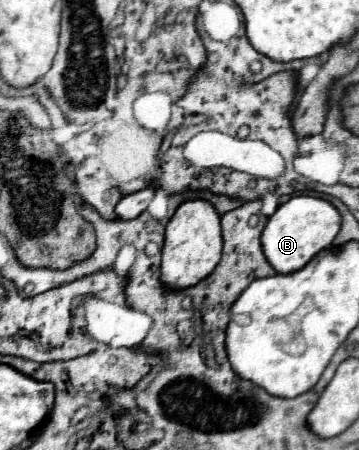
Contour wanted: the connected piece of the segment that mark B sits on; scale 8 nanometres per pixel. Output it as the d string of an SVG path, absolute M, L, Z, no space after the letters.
M292 196L268 218L268 224L262 232L262 250L276 272L296 272L304 268L320 250L326 250L334 244L340 222L340 212L328 200L316 196Z

